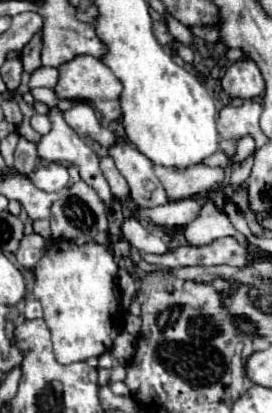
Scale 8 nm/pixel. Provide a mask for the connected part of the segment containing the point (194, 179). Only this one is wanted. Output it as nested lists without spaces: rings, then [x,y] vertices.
[[[199,164],[197,168],[161,168],[155,166],[155,176],[163,184],[169,200],[183,200],[195,194],[209,194],[213,188],[221,186],[225,180],[223,168],[211,168]]]

